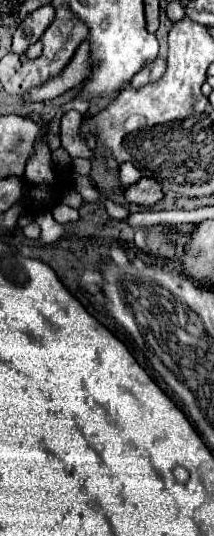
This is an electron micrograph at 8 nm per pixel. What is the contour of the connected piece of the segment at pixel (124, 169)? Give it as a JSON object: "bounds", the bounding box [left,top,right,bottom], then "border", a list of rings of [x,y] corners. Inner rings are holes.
{"bounds":[119,161,141,187],"border":[[[131,161],[119,165],[119,179],[121,179],[121,185],[125,185],[125,187],[127,187],[127,185],[133,185],[133,183],[139,181],[139,177],[141,177],[141,173],[133,167]]]}

